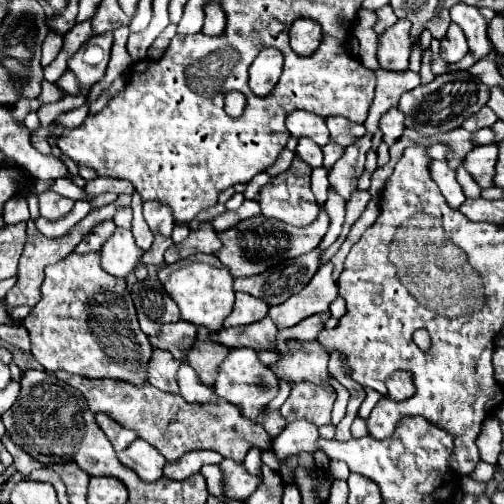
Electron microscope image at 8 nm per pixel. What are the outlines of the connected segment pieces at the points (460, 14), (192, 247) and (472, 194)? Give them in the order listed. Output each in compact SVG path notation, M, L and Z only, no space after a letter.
M457 3L451 9L451 21L457 23L463 29L467 43L469 43L469 51L477 59L485 57L491 51L491 43L489 43L487 31L485 31L487 23L481 17L479 7L473 7L473 5L467 5L467 3Z
M201 223L197 231L189 233L187 239L183 239L179 245L173 245L167 249L165 263L175 263L181 257L189 257L193 253L215 253L221 249L221 239L217 237L211 223Z
M461 161L461 163L459 163L459 167L457 167L457 179L459 179L461 187L463 187L465 197L475 199L475 197L479 197L479 195L481 195L481 187L479 187L479 185L477 185L477 181L473 179L473 175L465 169L465 163L463 163L463 161Z

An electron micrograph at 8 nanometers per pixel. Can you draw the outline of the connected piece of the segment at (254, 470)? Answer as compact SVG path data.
M251 449L243 461L243 465L247 467L247 471L251 471L251 475L261 475L261 453L263 449Z

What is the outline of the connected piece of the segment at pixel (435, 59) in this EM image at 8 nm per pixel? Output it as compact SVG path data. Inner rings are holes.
M431 41L431 51L433 51L433 55L431 55L431 71L433 71L433 75L441 75L441 73L447 73L449 71L449 63L445 63L443 59L441 59L441 55L439 55L439 41Z

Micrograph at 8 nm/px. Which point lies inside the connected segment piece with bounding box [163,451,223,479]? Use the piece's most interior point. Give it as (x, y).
(191, 463)

